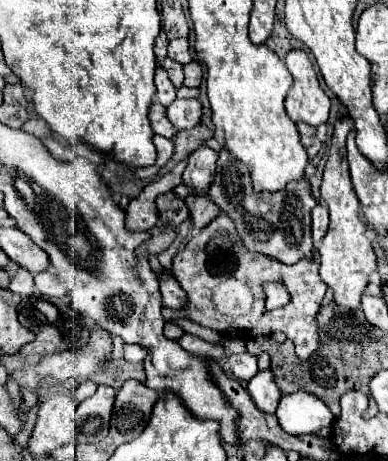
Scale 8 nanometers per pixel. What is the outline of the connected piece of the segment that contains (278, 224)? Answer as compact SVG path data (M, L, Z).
M221 150L217 160L215 182L209 188L207 196L211 202L219 206L223 214L227 214L241 236L241 242L251 252L265 254L273 260L295 264L303 258L313 260L313 240L311 240L311 210L317 204L311 196L309 182L289 182L281 192L255 192L251 188L251 176L247 174L247 166L231 158L229 152Z

